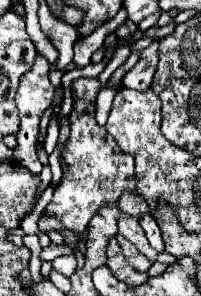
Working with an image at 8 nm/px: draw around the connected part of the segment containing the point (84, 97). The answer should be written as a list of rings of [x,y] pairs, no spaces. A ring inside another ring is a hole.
[[[81,79],[81,81],[73,81],[71,87],[75,91],[77,101],[69,115],[71,133],[69,133],[69,139],[63,149],[63,161],[65,161],[67,169],[63,171],[63,177],[61,177],[59,187],[55,189],[53,201],[47,205],[43,215],[57,217],[67,229],[79,231],[89,225],[89,221],[101,207],[105,207],[109,203],[117,203],[117,199],[123,192],[134,190],[136,179],[133,177],[133,173],[135,173],[133,157],[123,153],[119,149],[119,145],[115,145],[115,139],[107,133],[107,129],[97,125],[97,121],[95,121],[93,99],[97,97],[97,93],[103,85],[97,79],[85,79],[85,81]],[[95,139],[99,139],[97,149],[95,149]]]

